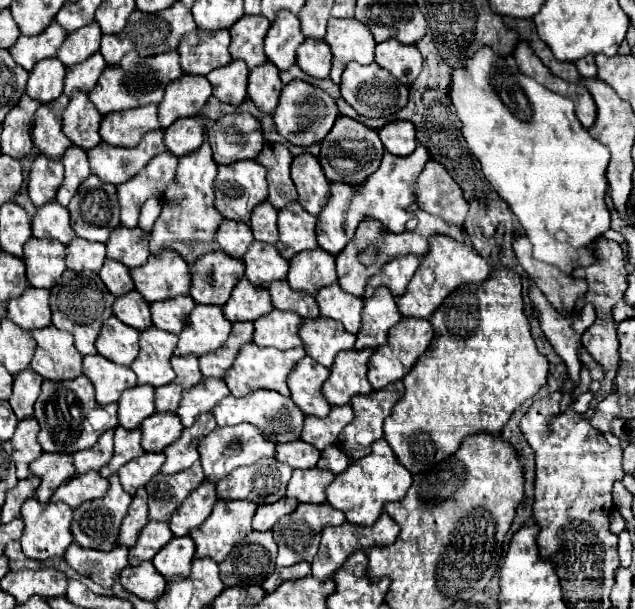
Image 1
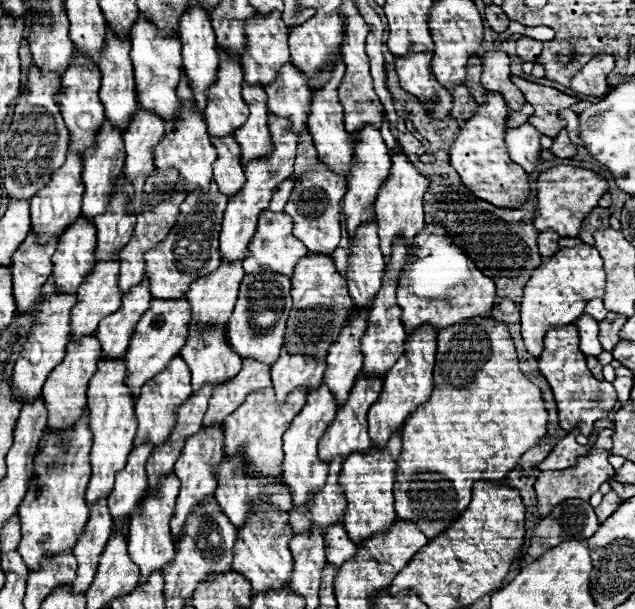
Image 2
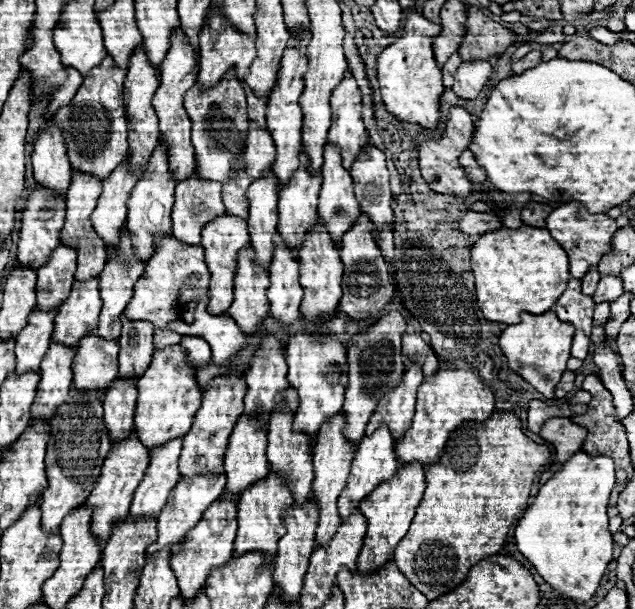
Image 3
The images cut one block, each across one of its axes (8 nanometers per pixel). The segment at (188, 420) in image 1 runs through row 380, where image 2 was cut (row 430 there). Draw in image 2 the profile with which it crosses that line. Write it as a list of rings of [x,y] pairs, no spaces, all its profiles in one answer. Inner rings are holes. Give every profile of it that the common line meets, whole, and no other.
[[[214,424],[214,426],[202,426],[200,432],[196,432],[194,436],[188,436],[186,438],[184,450],[182,450],[178,462],[174,464],[174,472],[176,472],[176,476],[182,482],[180,494],[178,494],[178,500],[176,500],[176,512],[174,512],[172,520],[170,520],[170,528],[172,528],[172,534],[174,536],[178,536],[178,532],[182,532],[184,520],[190,514],[190,510],[196,504],[204,502],[208,496],[214,496],[214,492],[216,492],[214,468],[224,458],[224,452],[222,450],[224,450],[224,430],[218,424]]]

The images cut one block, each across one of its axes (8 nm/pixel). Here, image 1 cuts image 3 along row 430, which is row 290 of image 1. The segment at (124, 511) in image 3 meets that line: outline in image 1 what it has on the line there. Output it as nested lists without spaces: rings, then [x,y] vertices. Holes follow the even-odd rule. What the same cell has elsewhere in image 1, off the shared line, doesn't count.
[[[132,290],[132,292],[128,292],[128,294],[120,296],[120,298],[116,298],[112,312],[122,322],[124,320],[136,320],[136,322],[124,322],[124,324],[128,324],[128,326],[132,326],[132,328],[136,328],[140,332],[146,330],[152,324],[150,306],[148,306],[148,302],[136,290]]]

